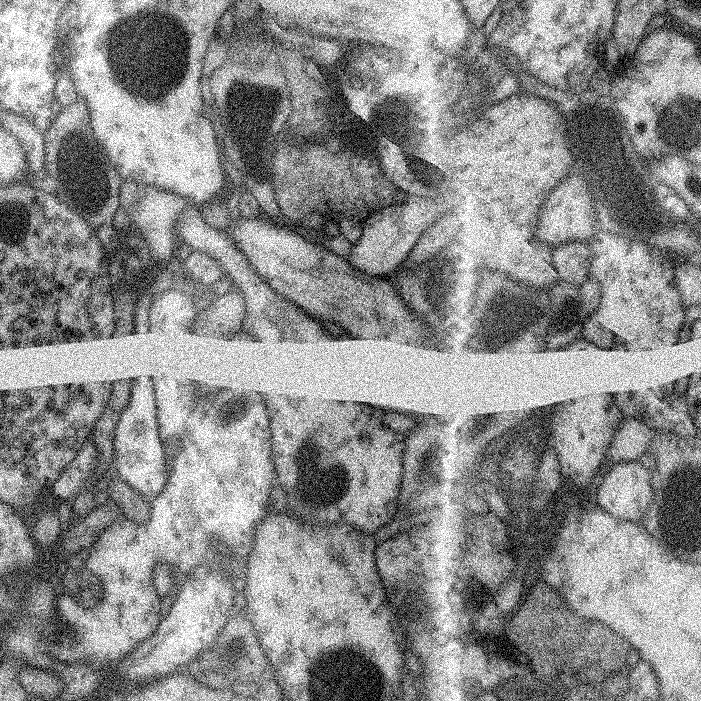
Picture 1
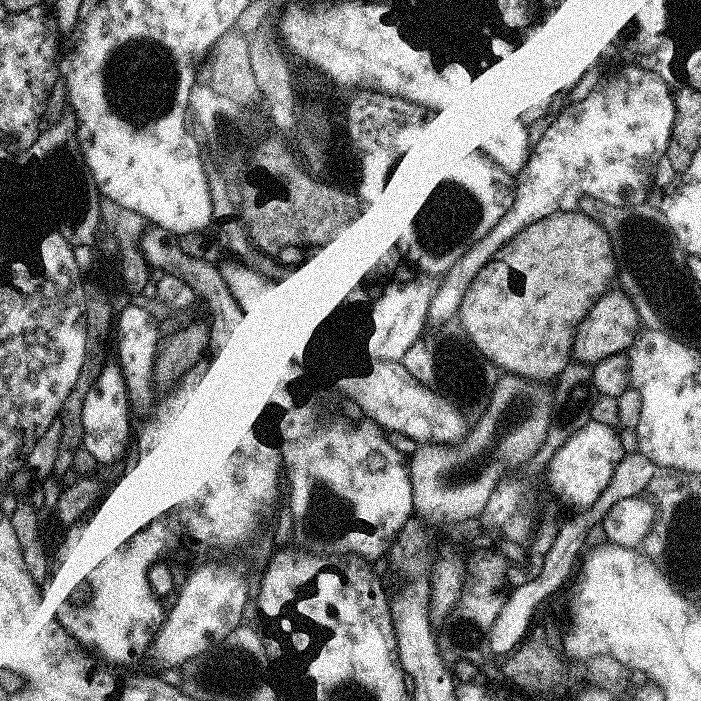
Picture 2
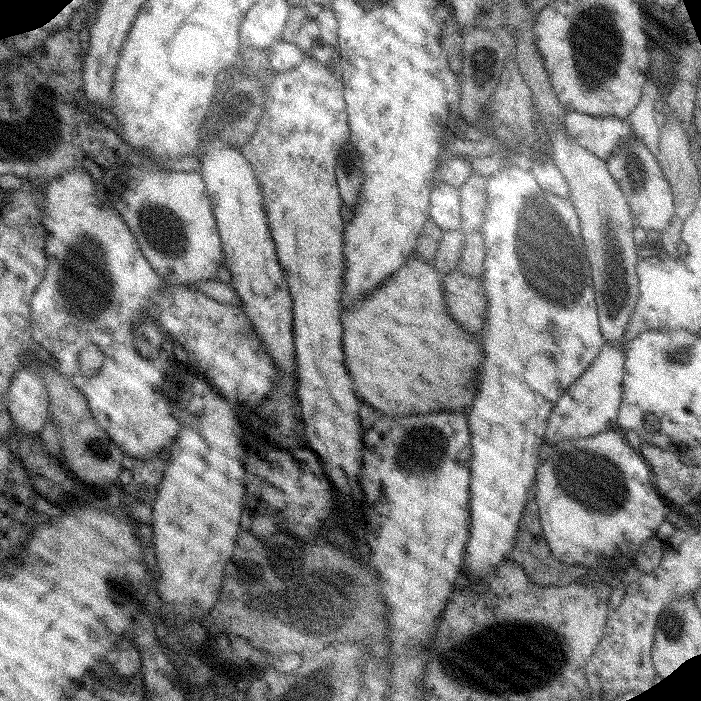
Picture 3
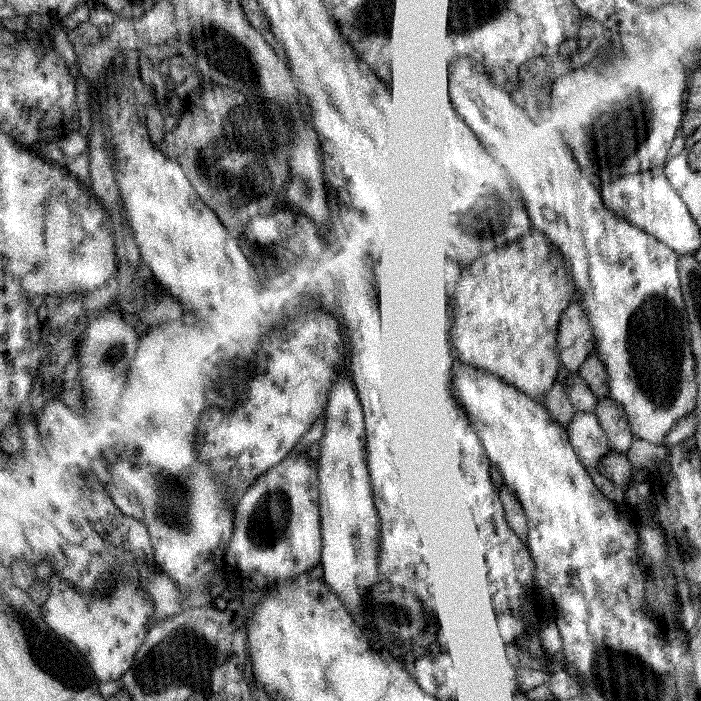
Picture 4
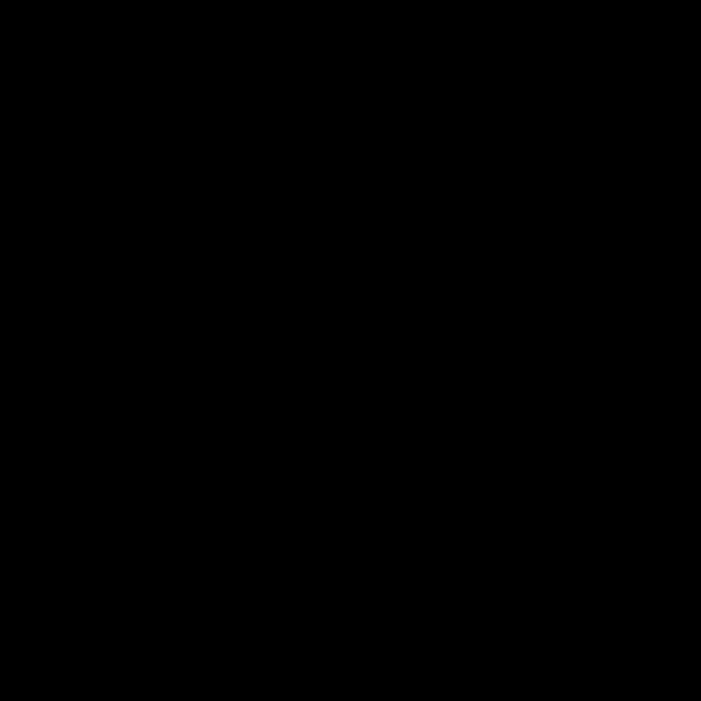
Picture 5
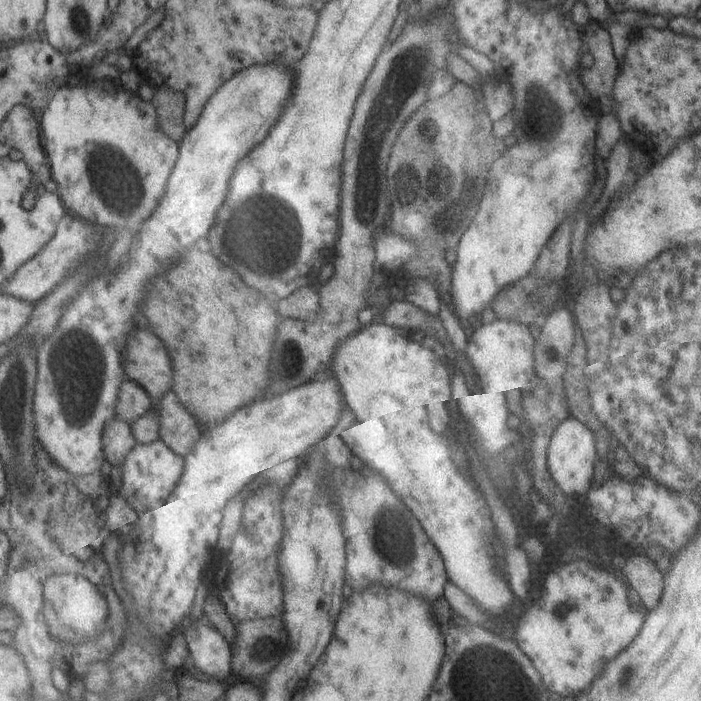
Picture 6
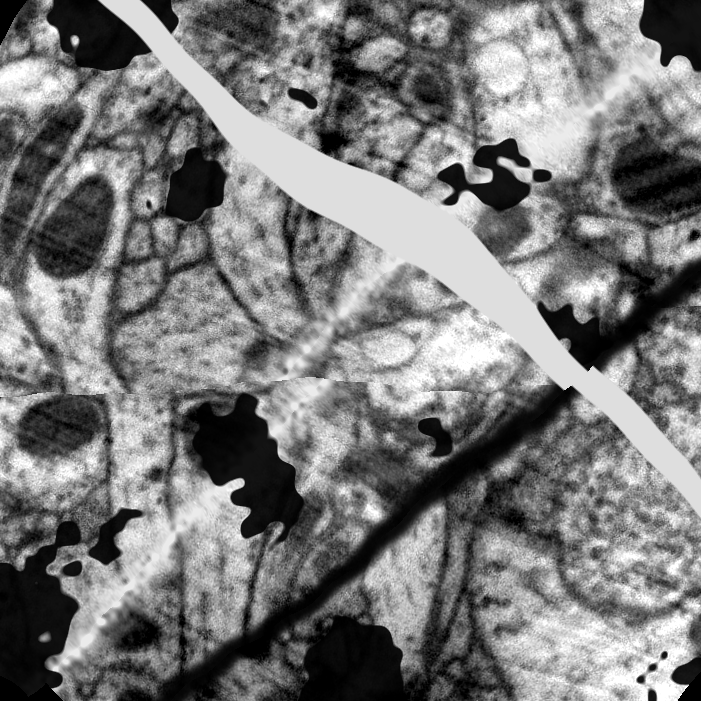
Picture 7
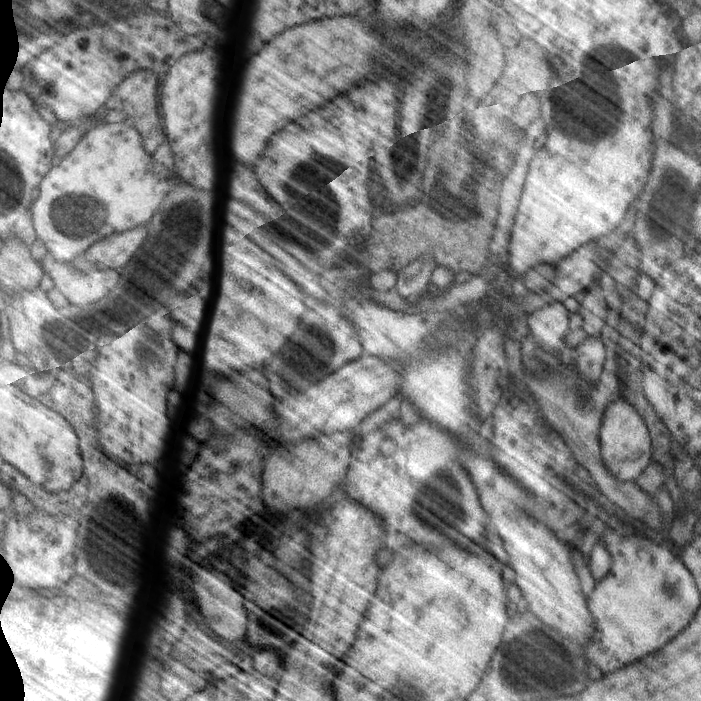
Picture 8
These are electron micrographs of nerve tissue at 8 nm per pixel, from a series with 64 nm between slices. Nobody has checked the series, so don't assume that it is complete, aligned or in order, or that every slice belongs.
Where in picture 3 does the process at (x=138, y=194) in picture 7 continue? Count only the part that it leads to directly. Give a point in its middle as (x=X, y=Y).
(x=473, y=208)

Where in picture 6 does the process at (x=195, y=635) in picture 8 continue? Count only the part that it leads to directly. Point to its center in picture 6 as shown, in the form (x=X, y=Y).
(x=195, y=697)

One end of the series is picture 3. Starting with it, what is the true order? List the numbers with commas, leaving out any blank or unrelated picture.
3, 4, 7, 6, 8, 2, 1

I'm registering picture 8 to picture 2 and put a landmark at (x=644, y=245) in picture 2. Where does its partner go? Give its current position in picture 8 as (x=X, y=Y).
(x=181, y=225)

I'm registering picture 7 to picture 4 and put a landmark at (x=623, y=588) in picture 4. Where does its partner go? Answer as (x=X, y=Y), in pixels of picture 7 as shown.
(x=270, y=21)

